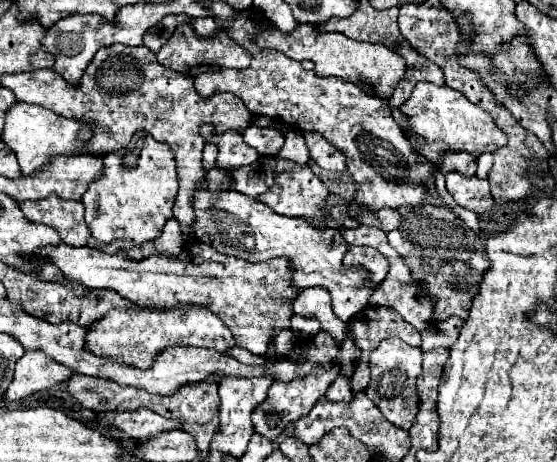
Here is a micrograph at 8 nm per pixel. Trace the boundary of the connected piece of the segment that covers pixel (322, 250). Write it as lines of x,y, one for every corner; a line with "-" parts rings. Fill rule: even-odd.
205,182
195,194
195,238
203,244
213,246
221,254
229,254
235,258
243,258
249,262
263,262
279,256
287,256
293,262
293,284
297,288
323,286
329,290
333,298
333,310
337,318
349,322
357,312
367,306
369,294
373,288
365,286
363,270
345,270
341,266
341,258
345,256
347,242
341,240
337,228
313,230
303,218
279,216
269,206
245,198
245,194
237,194
229,190
221,202
217,198
209,198
209,190
205,190

